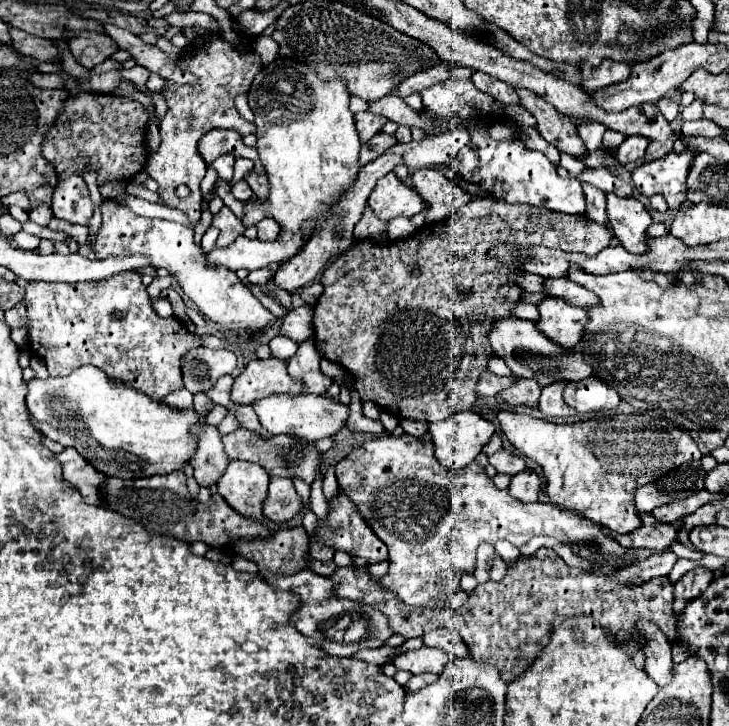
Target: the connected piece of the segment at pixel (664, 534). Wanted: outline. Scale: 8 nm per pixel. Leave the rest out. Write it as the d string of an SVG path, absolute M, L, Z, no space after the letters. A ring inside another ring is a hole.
M641 515L641 519L645 521L645 525L641 529L635 529L635 533L627 533L627 535L613 535L609 533L609 529L603 527L605 535L615 537L621 545L625 547L635 547L635 549L649 549L655 553L663 553L671 549L673 541L679 541L679 529L681 523L659 523L651 517Z

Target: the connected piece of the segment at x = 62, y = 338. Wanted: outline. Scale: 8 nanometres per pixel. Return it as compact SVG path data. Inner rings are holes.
M125 271L103 281L87 281L87 283L45 283L33 281L25 289L25 301L29 309L29 325L27 331L31 335L31 351L47 363L49 375L61 377L69 375L81 365L95 365L103 369L109 377L117 377L127 381L129 385L149 393L155 401L165 399L171 391L183 387L181 381L181 355L189 349L199 347L199 335L191 335L187 327L175 317L159 317L151 307L151 299L141 283L141 273ZM113 311L125 311L123 319L113 319Z

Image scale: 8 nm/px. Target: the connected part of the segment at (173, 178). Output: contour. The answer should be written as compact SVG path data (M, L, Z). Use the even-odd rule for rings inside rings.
M215 39L209 41L203 49L199 49L195 55L185 55L181 61L181 69L189 69L193 75L201 77L201 85L195 87L181 87L181 85L169 85L161 93L167 99L169 113L161 121L161 145L157 153L149 157L149 163L145 171L159 183L157 195L161 199L161 205L183 211L193 225L199 225L201 221L201 179L205 177L205 161L197 153L197 141L203 133L207 133L213 127L223 129L235 129L241 133L241 137L247 137L255 133L255 125L247 123L235 109L235 97L239 93L247 93L253 77L261 69L261 61L257 53L239 53L229 41ZM193 113L193 119L191 119ZM179 185L189 187L189 197L177 197L175 189Z

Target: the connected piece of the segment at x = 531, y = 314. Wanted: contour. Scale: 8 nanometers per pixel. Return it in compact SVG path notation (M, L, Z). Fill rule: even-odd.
M521 301L521 303L517 303L515 307L513 307L513 311L515 311L515 315L517 317L521 317L521 319L529 319L529 321L539 321L539 309L535 307L535 305L531 305L531 303L525 303L525 301Z

